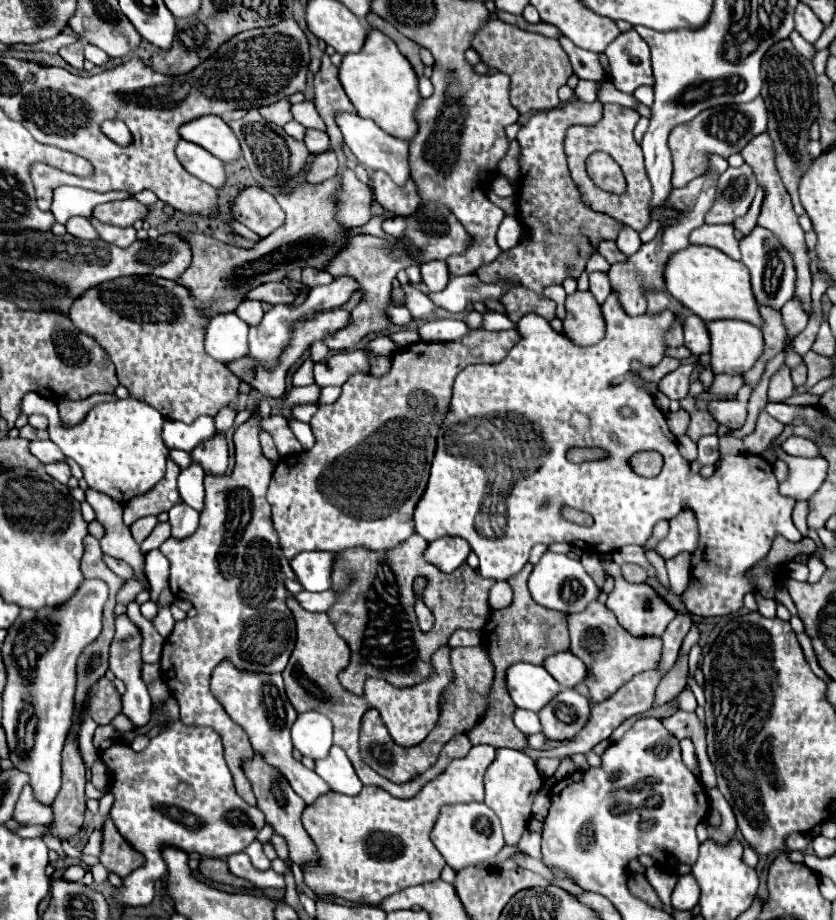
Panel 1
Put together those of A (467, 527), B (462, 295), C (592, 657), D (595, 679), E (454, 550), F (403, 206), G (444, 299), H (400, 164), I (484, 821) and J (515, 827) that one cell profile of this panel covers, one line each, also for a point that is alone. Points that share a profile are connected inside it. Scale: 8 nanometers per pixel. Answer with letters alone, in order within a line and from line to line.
A
B G
C D
E
F
H
I
J

